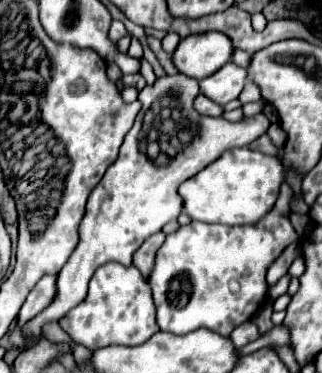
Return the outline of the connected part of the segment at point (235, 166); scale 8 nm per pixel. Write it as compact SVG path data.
M236 148L224 152L216 162L208 164L208 168L186 180L178 190L184 198L184 212L192 220L228 226L254 224L276 204L284 174L286 170L280 158L266 156L250 148Z

